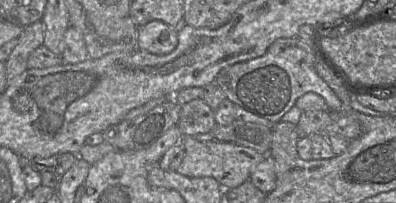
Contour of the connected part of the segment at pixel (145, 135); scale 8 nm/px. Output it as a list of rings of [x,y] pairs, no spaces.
[[[167,99],[147,113],[109,126],[102,132],[103,139],[118,150],[146,149],[178,124],[180,106],[173,99]]]

